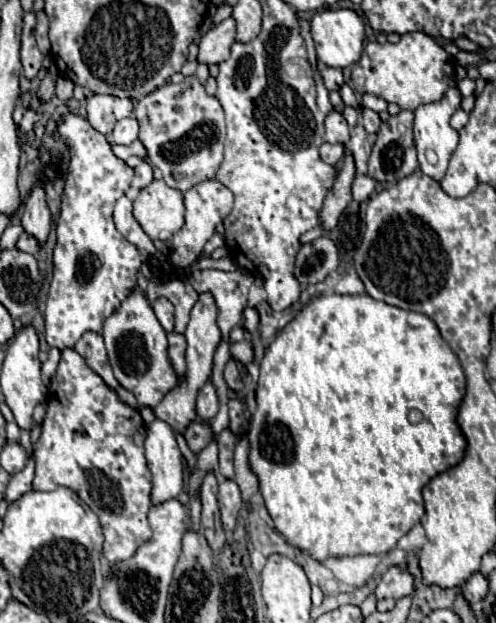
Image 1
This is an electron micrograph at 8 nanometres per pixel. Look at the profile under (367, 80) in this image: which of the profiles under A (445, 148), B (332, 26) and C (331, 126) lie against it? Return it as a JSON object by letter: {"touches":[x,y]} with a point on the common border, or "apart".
{"A":{"touches":[433,101]},"B":{"touches":[359,57]},"C":"apart"}

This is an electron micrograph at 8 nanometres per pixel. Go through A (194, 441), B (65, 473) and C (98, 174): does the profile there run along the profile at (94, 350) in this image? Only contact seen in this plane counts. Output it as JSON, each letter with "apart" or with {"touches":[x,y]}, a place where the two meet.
{"A":"apart","B":{"touches":[92,369]},"C":{"touches":[84,333]}}

